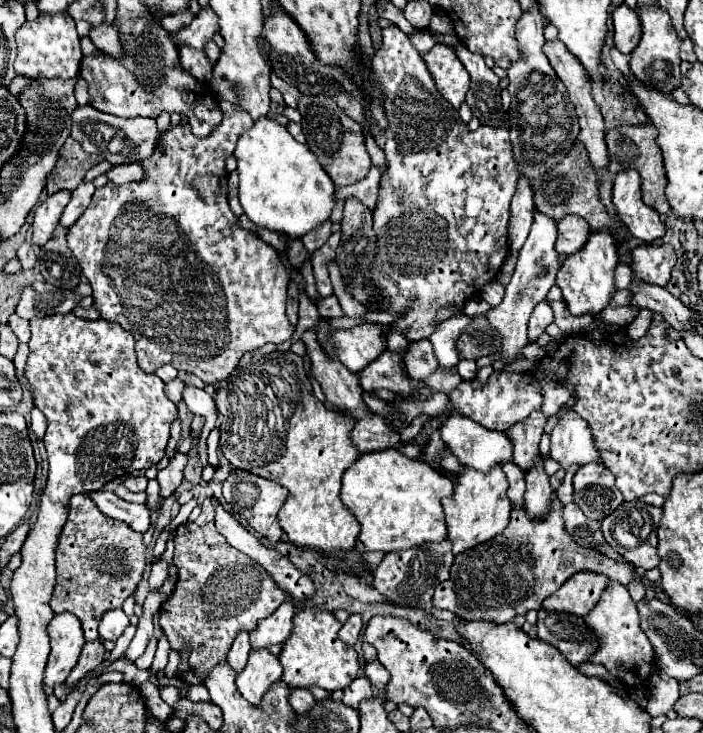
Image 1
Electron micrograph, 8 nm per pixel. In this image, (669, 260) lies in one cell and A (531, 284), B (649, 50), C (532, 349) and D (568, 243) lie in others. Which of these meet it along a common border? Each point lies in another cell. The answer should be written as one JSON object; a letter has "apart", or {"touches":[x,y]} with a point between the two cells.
{"A":"apart","B":"apart","C":"apart","D":"apart"}

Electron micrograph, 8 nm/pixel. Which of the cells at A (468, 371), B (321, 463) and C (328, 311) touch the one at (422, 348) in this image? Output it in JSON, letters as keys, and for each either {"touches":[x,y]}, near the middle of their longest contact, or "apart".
{"A":"apart","B":"apart","C":"apart"}

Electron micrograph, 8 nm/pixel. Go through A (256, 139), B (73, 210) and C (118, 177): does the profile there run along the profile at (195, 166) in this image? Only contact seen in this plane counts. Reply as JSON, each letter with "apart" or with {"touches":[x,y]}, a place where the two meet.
{"A":{"touches":[241,135]},"B":{"touches":[84,211]},"C":{"touches":[130,181]}}

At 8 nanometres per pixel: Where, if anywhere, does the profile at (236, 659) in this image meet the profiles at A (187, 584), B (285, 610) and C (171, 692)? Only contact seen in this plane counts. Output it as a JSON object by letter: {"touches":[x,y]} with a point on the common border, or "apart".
{"A":{"touches":[233,642]},"B":{"touches":[249,641]},"C":"apart"}

